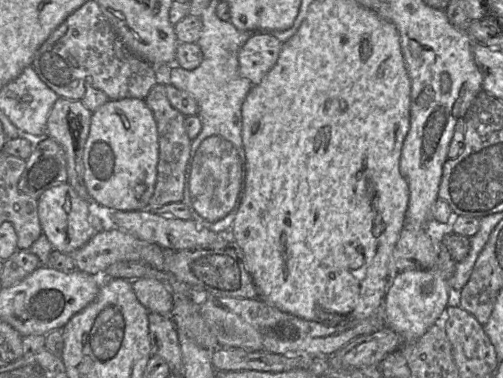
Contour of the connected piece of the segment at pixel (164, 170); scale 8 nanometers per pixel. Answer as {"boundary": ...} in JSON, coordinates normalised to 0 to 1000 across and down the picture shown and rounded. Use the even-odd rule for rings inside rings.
{"boundary":[[[306,225],[286,262],[286,270],[304,299],[314,352],[316,421],[312,479],[298,529],[300,548],[310,550],[364,529],[366,471],[378,413],[380,370],[366,339],[366,304],[340,280],[330,257],[326,225]]]}

